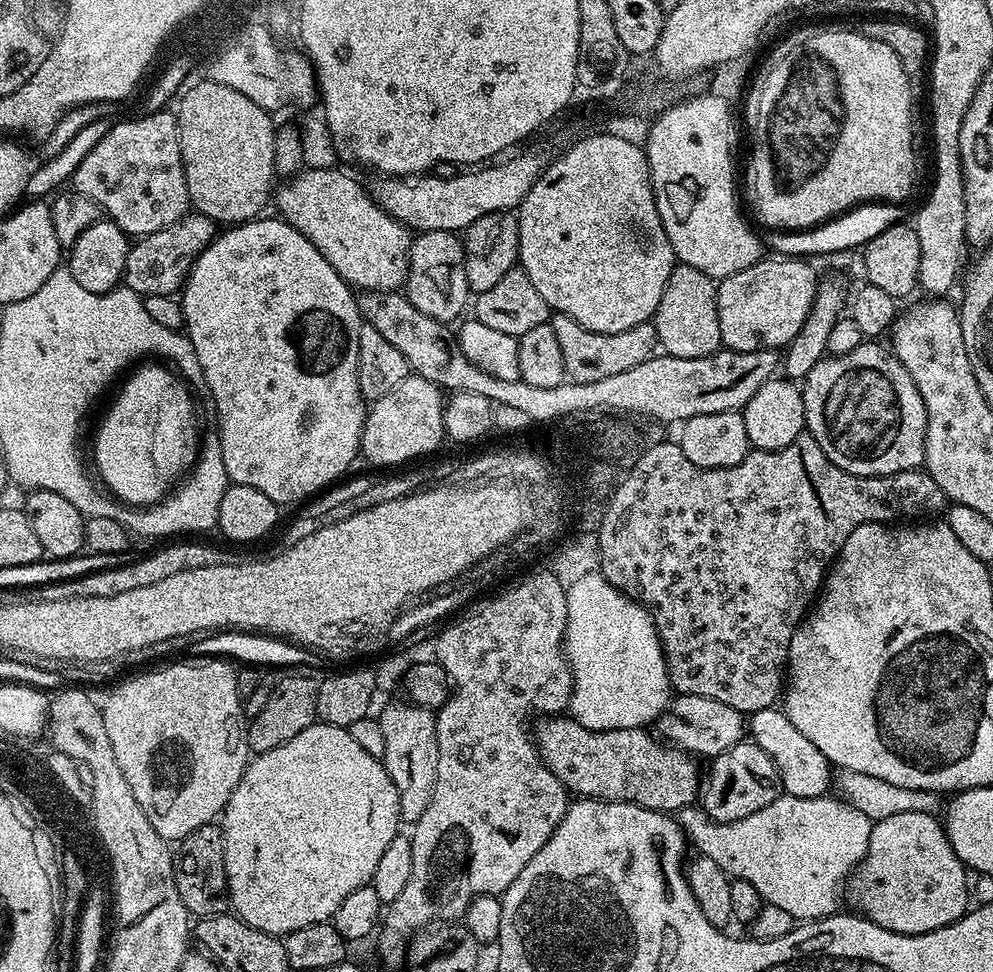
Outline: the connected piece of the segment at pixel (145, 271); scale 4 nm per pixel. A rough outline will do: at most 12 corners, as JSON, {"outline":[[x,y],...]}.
{"outline":[[189,214],[129,247],[123,287],[176,296],[218,235]]}

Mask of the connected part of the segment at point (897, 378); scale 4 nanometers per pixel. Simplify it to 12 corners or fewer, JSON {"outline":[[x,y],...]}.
{"outline":[[880,342],[802,381],[807,435],[834,466],[924,463],[928,419]]}

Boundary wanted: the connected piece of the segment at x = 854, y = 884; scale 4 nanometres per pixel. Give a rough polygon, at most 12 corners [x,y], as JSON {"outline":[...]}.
{"outline":[[931,812],[873,823],[846,900],[913,936],[969,911]]}

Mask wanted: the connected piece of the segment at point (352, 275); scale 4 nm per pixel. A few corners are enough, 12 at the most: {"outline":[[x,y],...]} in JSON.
{"outline":[[310,168],[279,215],[350,286],[399,289],[414,239],[354,177]]}

